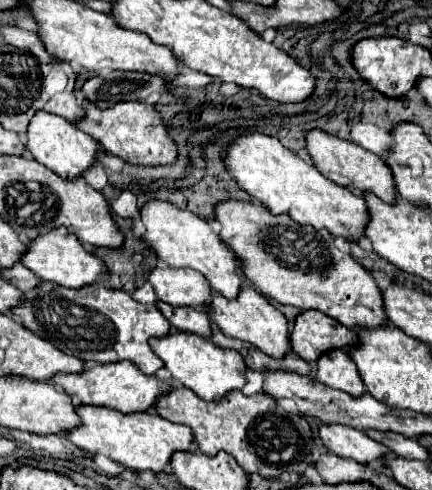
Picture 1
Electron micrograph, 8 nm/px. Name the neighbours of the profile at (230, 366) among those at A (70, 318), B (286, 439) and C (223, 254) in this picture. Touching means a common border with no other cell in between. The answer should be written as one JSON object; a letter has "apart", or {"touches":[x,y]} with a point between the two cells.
{"A":{"touches":[154,351]},"B":{"touches":[202,397]},"C":"apart"}

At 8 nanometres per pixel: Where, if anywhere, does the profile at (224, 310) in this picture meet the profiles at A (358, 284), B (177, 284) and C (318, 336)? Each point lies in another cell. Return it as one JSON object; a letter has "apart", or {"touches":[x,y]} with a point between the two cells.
{"A":{"touches":[268,298]},"B":{"touches":[207,303]},"C":{"touches":[289,338]}}

